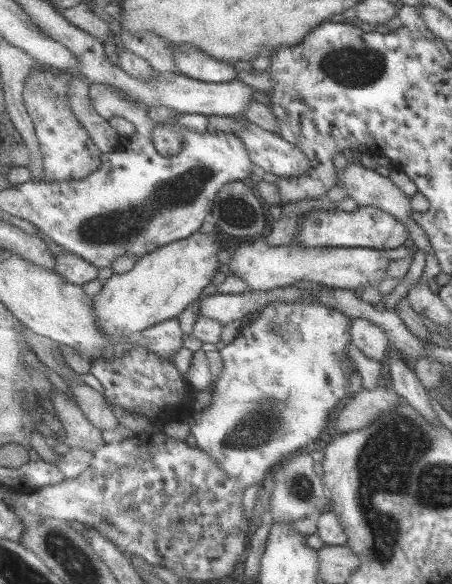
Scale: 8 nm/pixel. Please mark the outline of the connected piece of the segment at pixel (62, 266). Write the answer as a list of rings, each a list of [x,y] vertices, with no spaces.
[[[61,251],[57,254],[56,259],[56,271],[75,285],[85,285],[85,283],[97,279],[97,275],[99,275],[99,268],[96,265],[83,259],[75,252]]]

